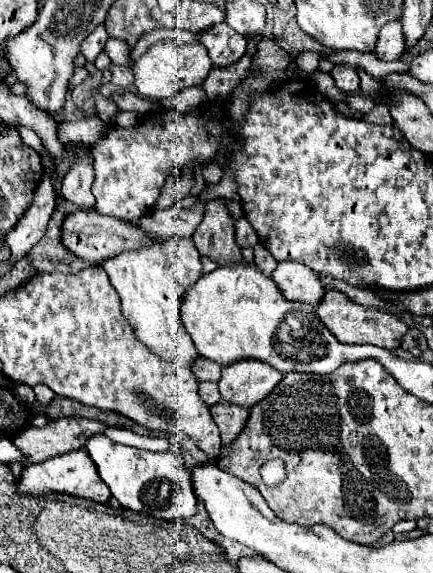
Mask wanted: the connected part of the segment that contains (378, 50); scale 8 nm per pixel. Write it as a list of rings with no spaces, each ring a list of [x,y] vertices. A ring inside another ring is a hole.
[[[393,20],[389,24],[385,24],[379,32],[379,40],[375,46],[375,56],[379,60],[397,60],[401,58],[405,52],[405,38],[401,32],[401,22]]]

